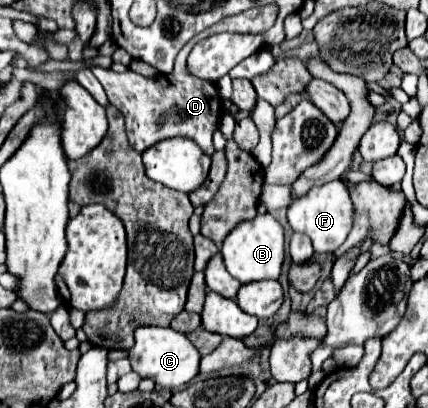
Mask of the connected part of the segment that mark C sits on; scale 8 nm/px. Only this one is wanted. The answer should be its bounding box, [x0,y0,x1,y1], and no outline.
[129,326,201,388]

